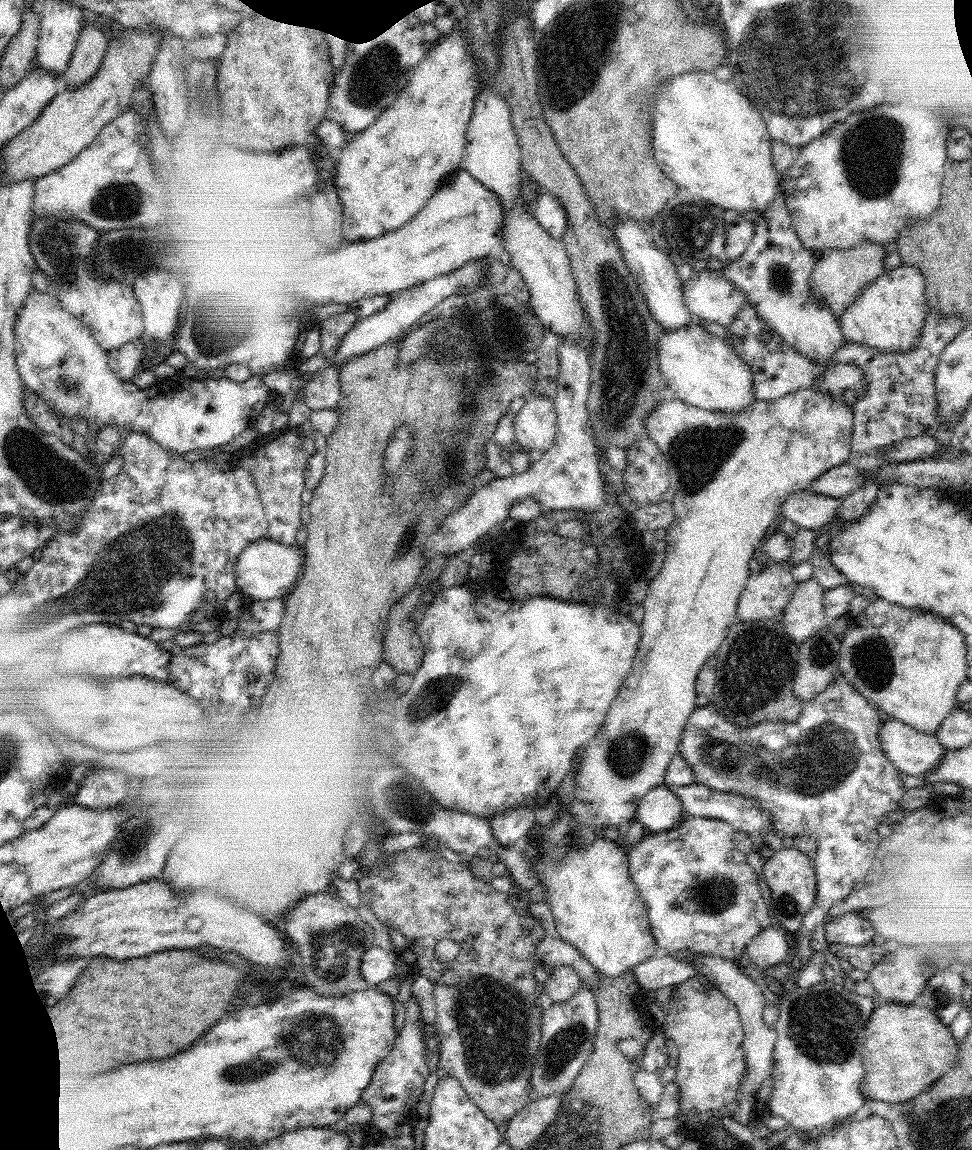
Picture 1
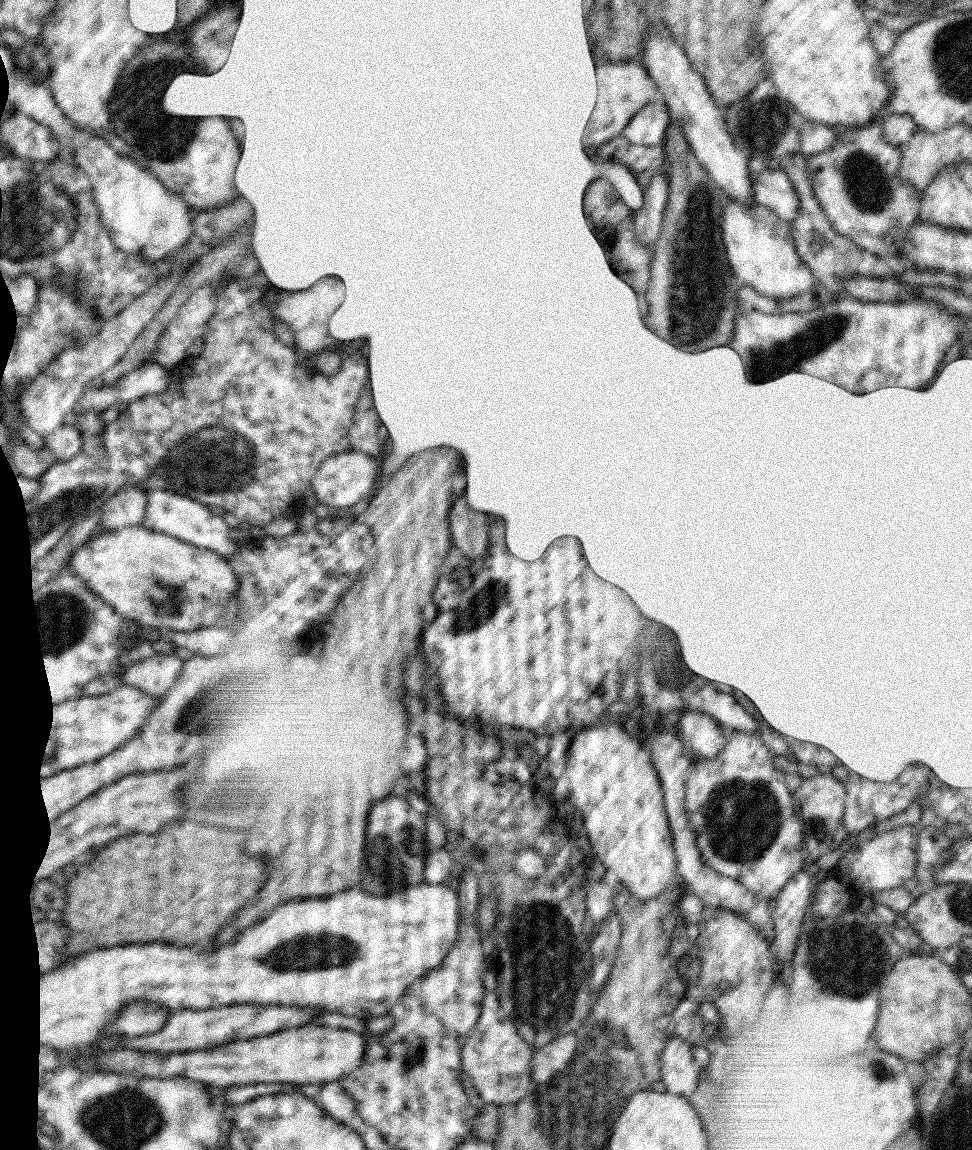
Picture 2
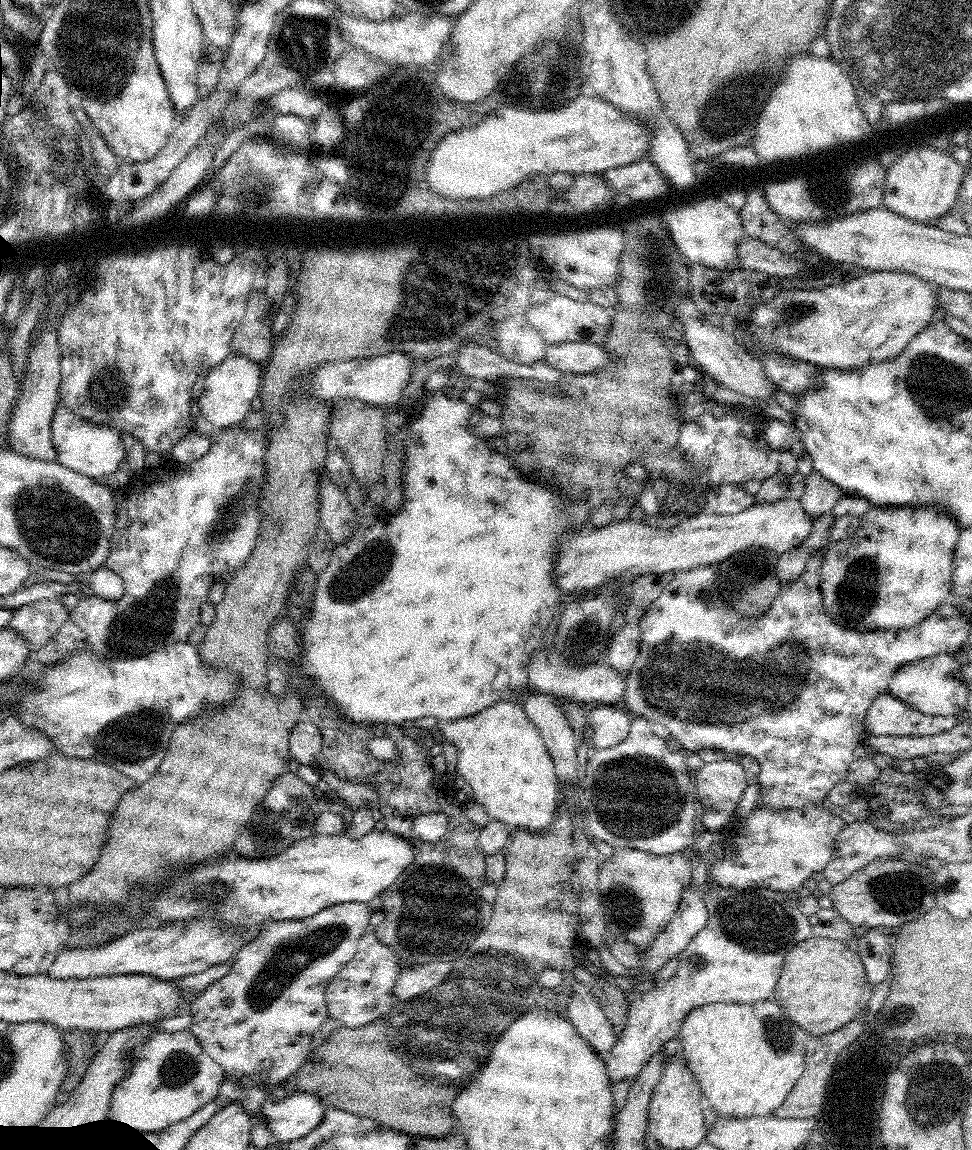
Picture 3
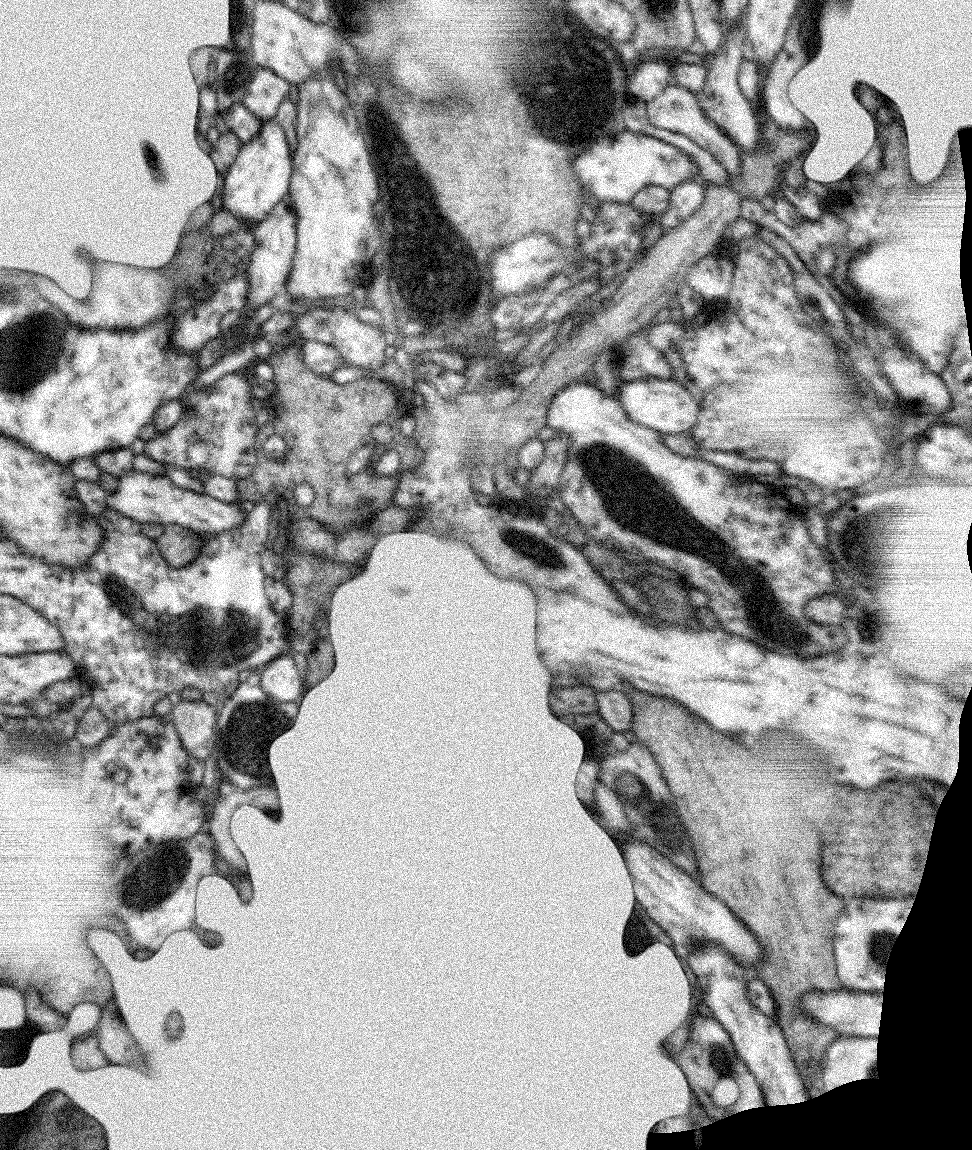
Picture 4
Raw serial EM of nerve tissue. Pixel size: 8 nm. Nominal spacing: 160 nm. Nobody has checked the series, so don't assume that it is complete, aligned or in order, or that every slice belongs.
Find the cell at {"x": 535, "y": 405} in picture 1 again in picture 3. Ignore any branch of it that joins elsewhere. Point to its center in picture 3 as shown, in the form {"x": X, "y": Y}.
{"x": 571, "y": 319}

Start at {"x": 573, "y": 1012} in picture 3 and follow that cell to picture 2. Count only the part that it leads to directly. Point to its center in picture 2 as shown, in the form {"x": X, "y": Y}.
{"x": 680, "y": 1075}

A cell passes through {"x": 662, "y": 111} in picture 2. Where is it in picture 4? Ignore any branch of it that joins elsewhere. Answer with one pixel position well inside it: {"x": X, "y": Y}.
{"x": 264, "y": 97}

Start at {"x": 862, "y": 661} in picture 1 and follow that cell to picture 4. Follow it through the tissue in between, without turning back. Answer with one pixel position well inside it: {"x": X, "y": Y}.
{"x": 37, "y": 508}

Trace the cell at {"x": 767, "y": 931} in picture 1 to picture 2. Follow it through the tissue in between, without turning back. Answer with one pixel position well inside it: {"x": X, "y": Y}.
{"x": 794, "y": 897}

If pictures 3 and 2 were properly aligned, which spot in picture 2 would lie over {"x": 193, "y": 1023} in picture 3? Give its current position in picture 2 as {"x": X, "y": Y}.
{"x": 343, "y": 1083}

